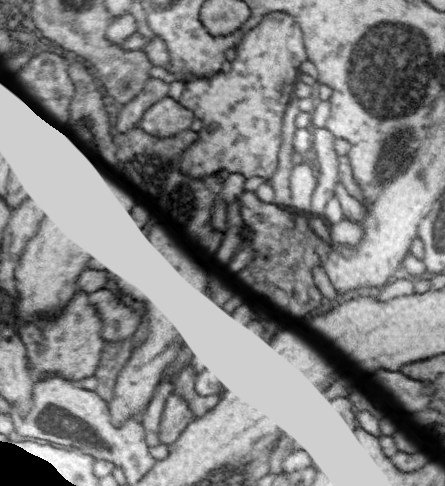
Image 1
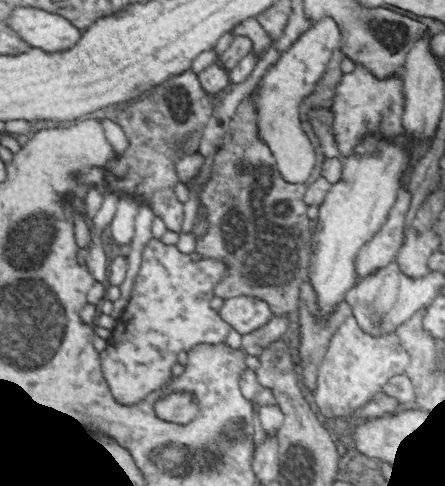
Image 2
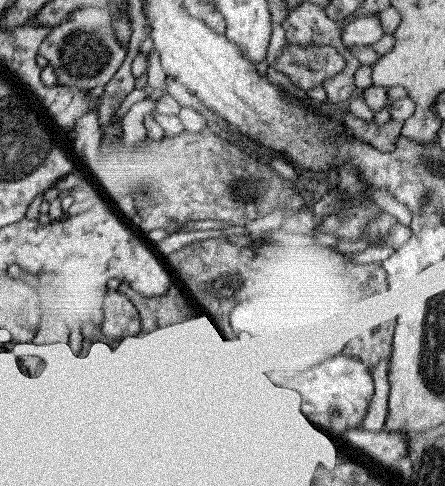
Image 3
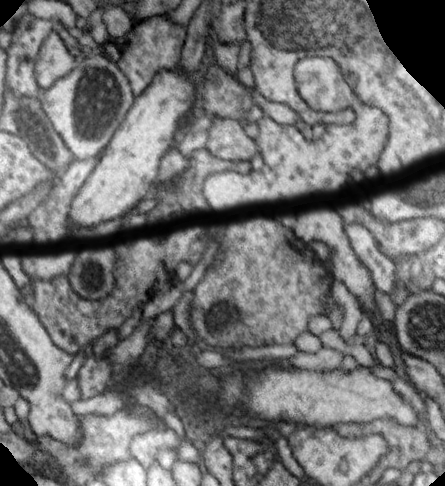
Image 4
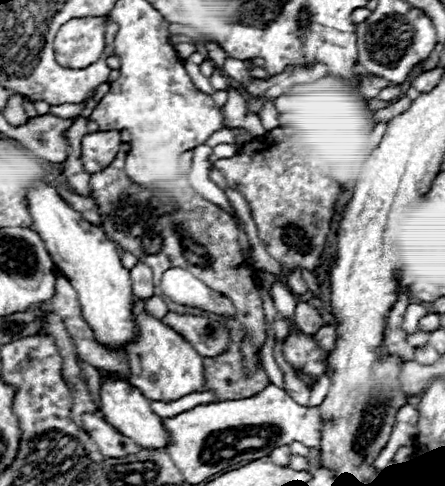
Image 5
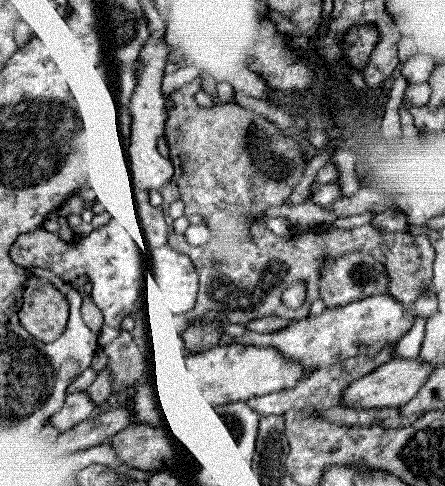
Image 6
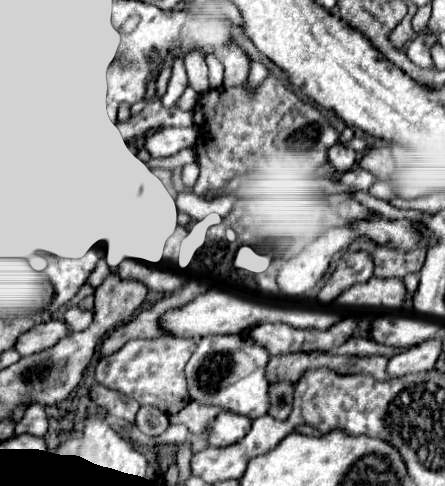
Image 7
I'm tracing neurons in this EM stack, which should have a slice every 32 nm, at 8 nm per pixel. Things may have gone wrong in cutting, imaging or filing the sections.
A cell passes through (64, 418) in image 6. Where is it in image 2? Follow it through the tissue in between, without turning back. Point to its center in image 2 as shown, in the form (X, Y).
(265, 465)

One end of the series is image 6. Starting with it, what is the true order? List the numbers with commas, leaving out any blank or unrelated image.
6, 4, 3, 5, 7, 1, 2

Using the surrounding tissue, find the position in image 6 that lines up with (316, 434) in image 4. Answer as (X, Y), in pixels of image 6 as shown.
(288, 20)

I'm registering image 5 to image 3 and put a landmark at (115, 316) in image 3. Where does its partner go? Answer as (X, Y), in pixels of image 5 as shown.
(97, 144)

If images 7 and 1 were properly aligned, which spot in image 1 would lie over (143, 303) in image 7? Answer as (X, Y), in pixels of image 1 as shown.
(112, 99)

